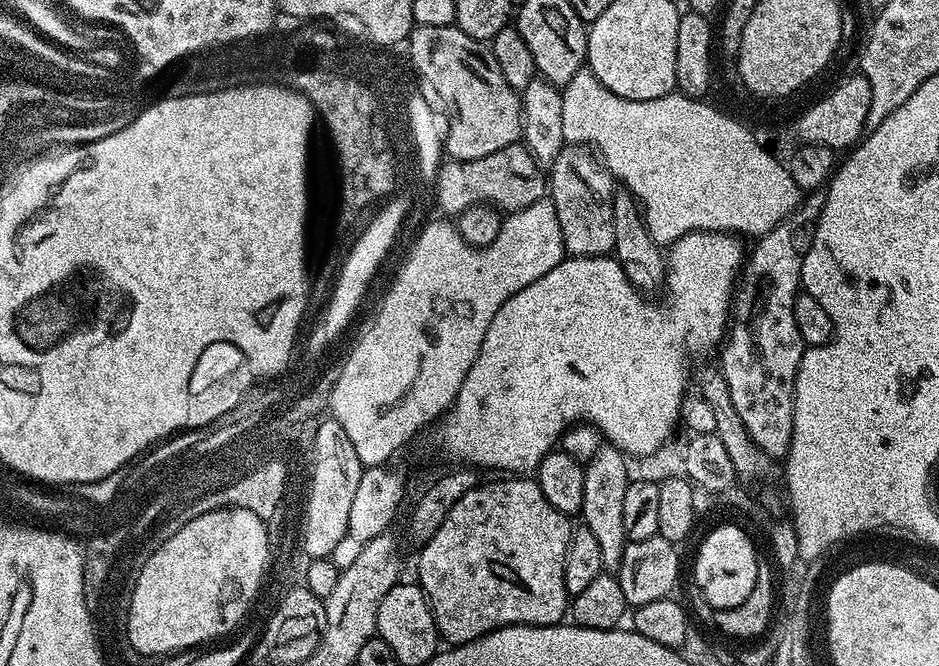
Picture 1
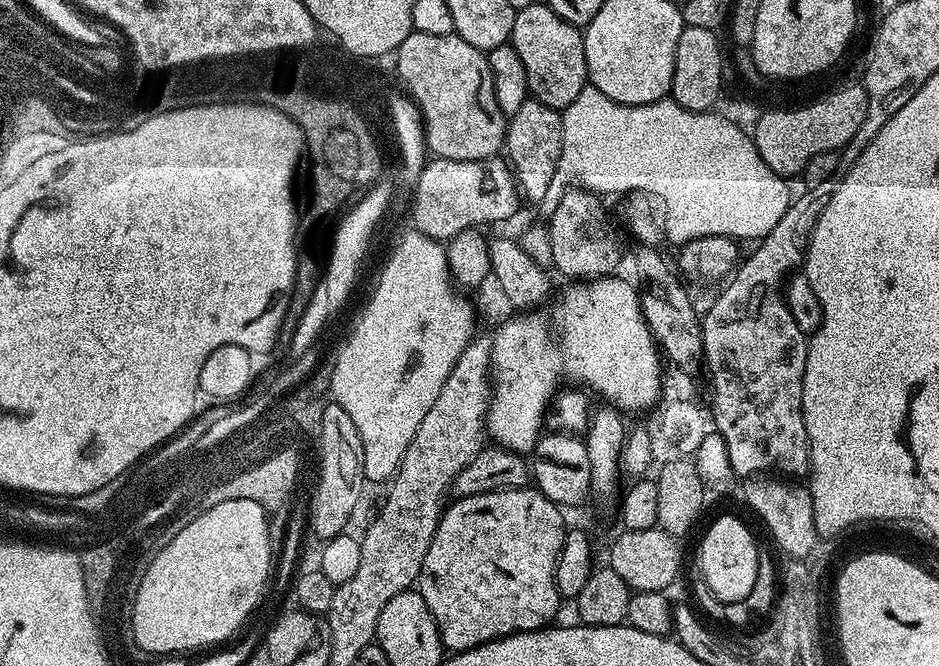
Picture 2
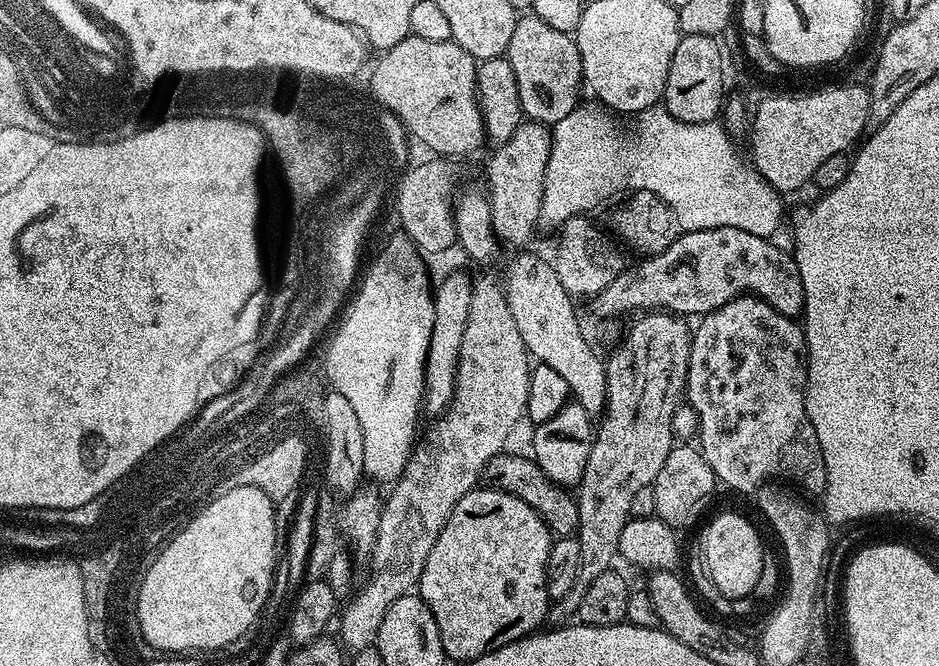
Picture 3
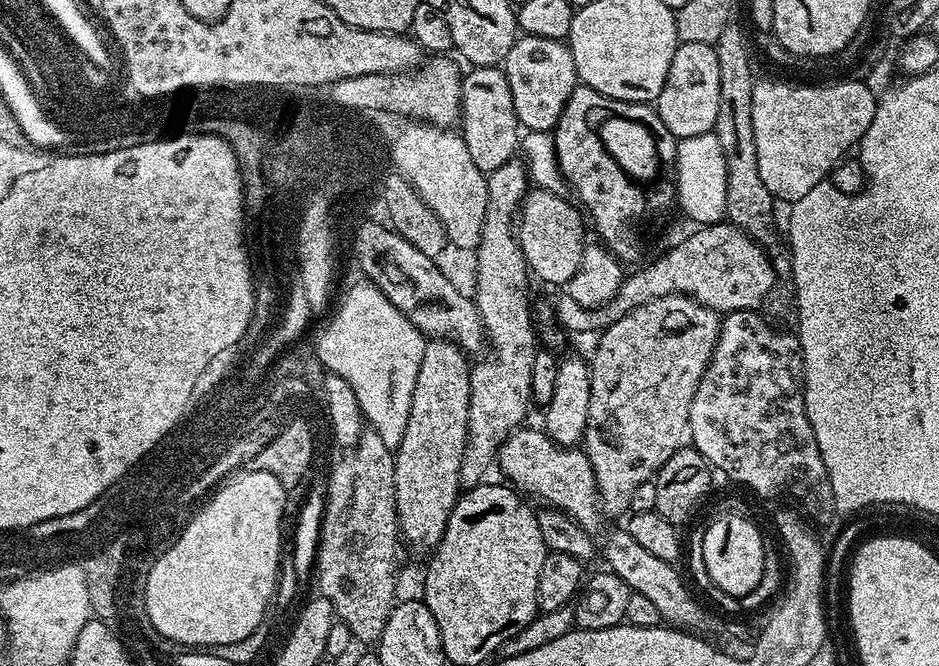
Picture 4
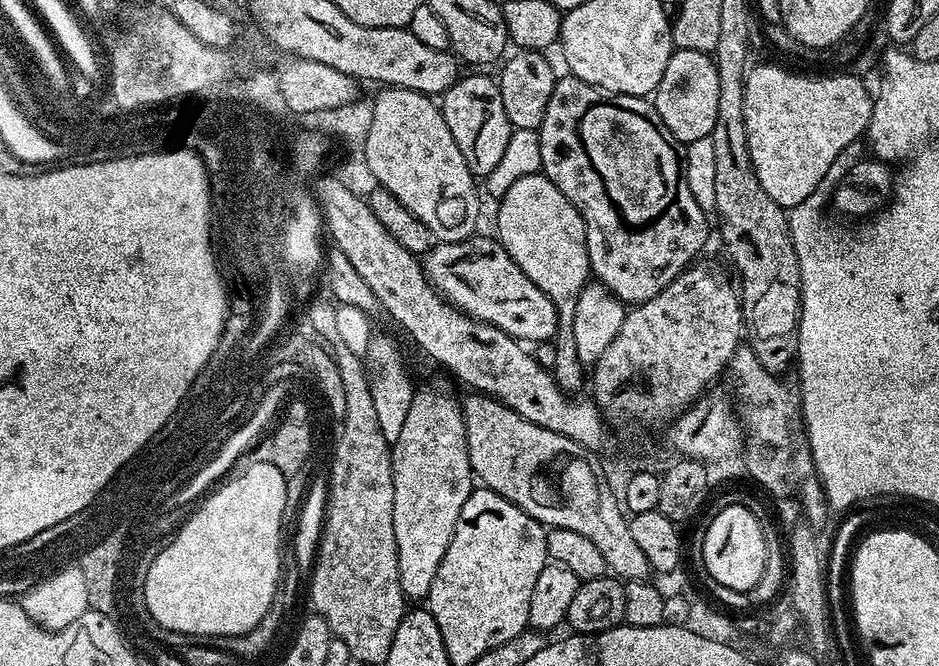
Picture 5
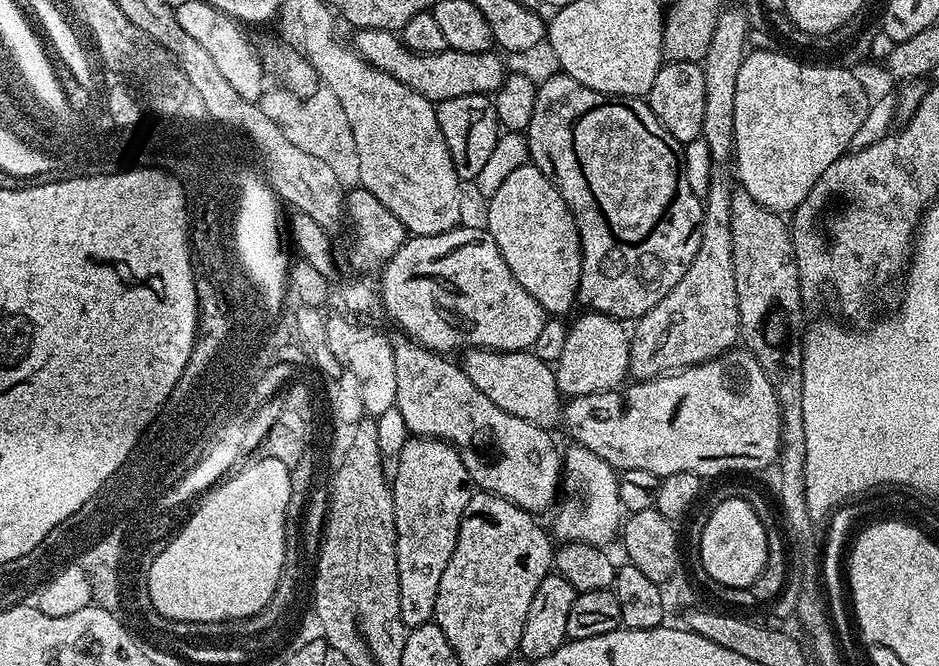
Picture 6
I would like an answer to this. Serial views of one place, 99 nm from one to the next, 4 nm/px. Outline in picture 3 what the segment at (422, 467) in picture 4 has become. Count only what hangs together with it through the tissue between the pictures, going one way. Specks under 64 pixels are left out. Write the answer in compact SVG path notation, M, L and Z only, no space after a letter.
M456 272L434 288L432 297L434 326L424 367L424 403L422 405L423 411L427 415L429 412L432 418L439 417L448 409L448 404L452 401L452 395L456 389L458 354L462 350L462 334L466 331L466 314L470 314L472 285L471 279L467 280L462 273Z

